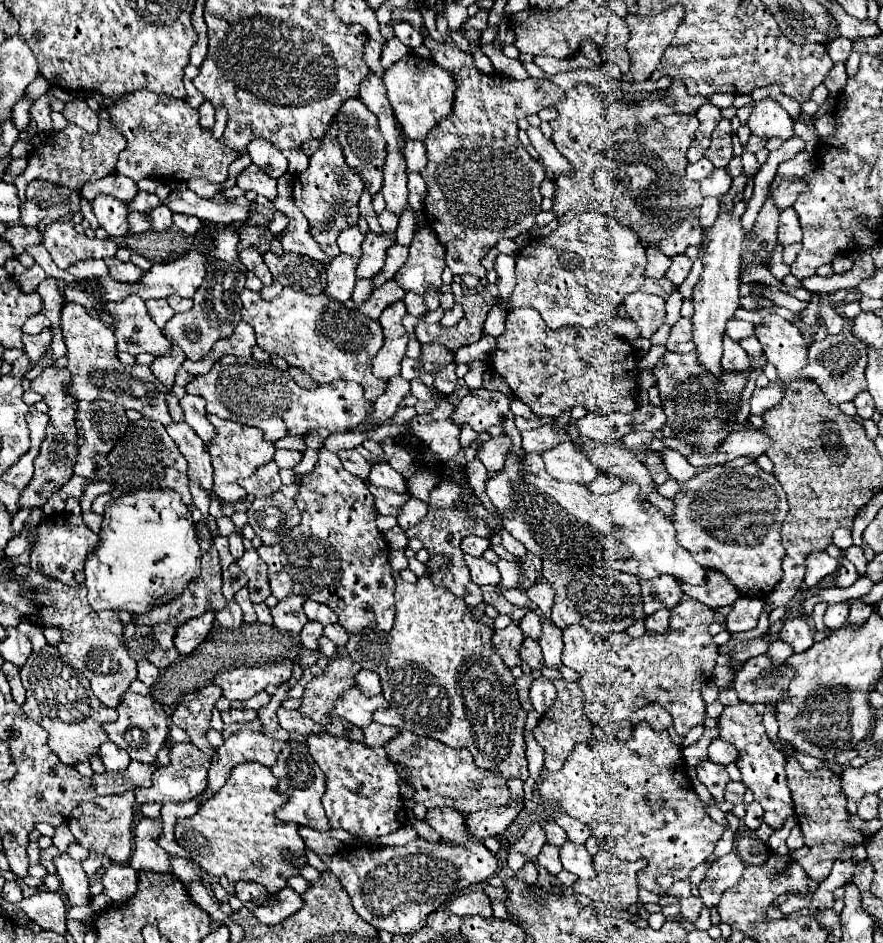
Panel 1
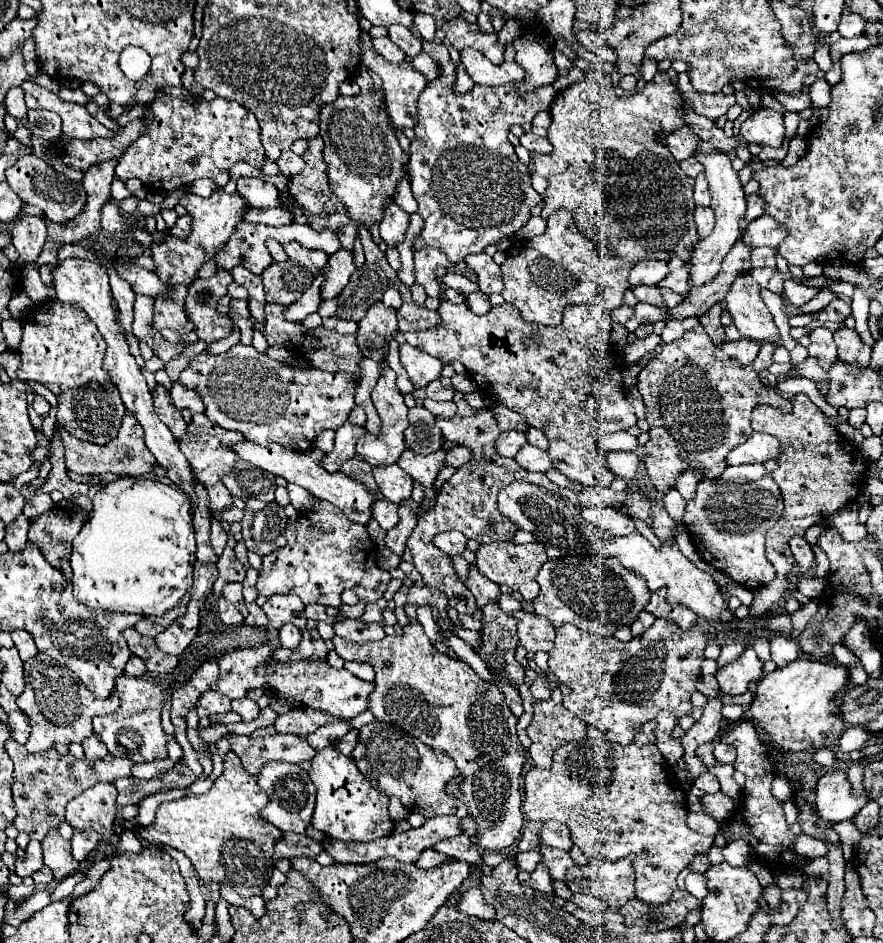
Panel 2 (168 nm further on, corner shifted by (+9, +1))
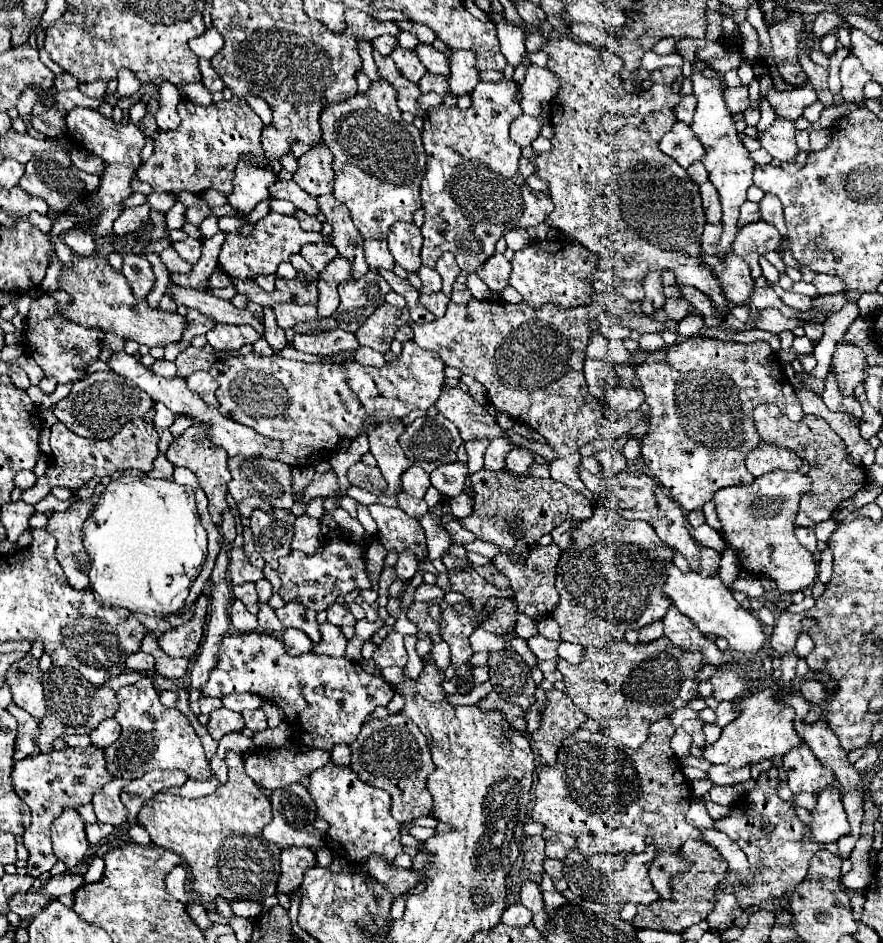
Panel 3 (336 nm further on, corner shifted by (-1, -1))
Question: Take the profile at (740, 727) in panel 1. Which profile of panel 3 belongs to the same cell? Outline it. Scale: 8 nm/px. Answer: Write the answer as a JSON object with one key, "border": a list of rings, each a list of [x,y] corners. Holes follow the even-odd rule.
{"border":[[[766,772],[760,774],[756,788],[750,794],[746,794],[746,798],[742,798],[740,806],[732,807],[726,818],[716,820],[716,830],[726,832],[746,854],[750,868],[754,868],[754,882],[750,886],[734,888],[738,900],[742,902],[740,906],[744,908],[792,892],[806,878],[814,852],[822,848],[822,844],[802,840],[806,824],[800,822],[792,806],[778,798],[778,792],[770,786]]]}

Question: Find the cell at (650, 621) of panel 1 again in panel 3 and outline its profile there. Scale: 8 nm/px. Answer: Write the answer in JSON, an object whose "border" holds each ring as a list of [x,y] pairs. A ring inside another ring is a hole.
{"border":[[[662,620],[658,622],[652,622],[650,626],[644,626],[638,630],[640,632],[640,642],[650,642],[650,640],[656,640],[662,636]]]}

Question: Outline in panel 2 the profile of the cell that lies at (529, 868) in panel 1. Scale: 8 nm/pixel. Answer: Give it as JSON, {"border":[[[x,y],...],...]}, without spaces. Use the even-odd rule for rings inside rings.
{"border":[[[532,848],[528,852],[516,854],[516,862],[518,862],[518,866],[522,866],[522,870],[532,872],[536,868],[536,864],[540,862],[540,848]]]}

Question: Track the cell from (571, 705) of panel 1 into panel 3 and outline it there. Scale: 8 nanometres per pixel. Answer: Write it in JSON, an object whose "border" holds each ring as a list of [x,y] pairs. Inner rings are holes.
{"border":[[[550,690],[546,692],[546,696],[548,696],[548,702],[542,712],[540,728],[532,732],[530,738],[538,748],[540,756],[548,764],[554,764],[558,750],[562,746],[562,740],[572,736],[578,728],[582,728],[582,724],[588,718],[572,704],[572,700],[566,694],[558,690]]]}

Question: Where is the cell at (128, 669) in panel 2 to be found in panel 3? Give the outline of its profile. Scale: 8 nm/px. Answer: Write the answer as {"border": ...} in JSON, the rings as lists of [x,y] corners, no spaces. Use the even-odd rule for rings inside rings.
{"border":[[[134,652],[126,658],[126,668],[142,672],[142,674],[152,672],[154,670],[154,658],[150,654],[144,654],[144,652]]]}

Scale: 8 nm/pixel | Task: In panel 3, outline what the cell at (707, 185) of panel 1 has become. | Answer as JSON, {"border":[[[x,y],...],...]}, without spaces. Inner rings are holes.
{"border":[[[704,182],[700,186],[700,196],[702,196],[702,206],[704,206],[704,214],[706,214],[706,222],[720,222],[722,218],[722,208],[718,204],[718,192],[714,188],[714,184]]]}

